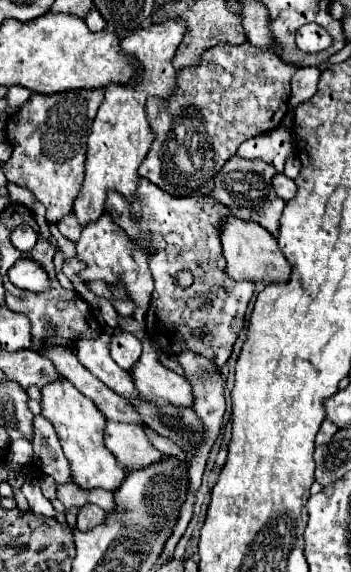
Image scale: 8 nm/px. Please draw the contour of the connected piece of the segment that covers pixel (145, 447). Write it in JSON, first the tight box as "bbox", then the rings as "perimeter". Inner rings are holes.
{"bbox":[104,420,164,470],"perimeter":[[[106,420],[104,442],[106,442],[106,448],[116,456],[116,460],[122,466],[128,466],[128,470],[144,468],[164,458],[164,454],[158,452],[150,444],[144,430],[128,422],[108,422]]]}

